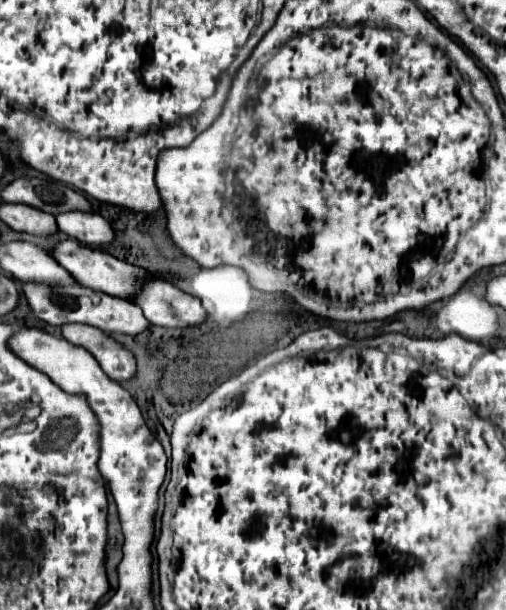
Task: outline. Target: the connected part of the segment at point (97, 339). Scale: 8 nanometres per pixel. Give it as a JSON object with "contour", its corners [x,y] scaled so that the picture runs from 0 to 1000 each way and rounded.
{"contour":[[[126,533],[123,549],[166,572],[174,572],[198,595],[202,608],[225,625],[249,625],[269,611],[269,589],[225,552],[182,533]]]}

